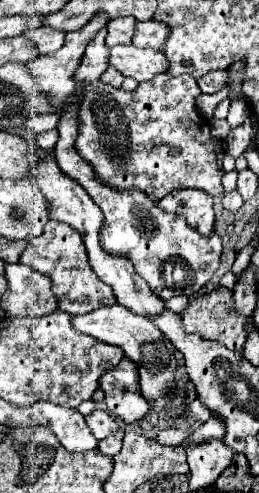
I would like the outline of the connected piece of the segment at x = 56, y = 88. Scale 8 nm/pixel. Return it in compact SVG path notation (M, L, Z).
M94 16L94 20L90 20L90 24L86 24L86 28L80 28L78 32L66 32L66 40L62 44L62 48L58 52L52 52L52 54L46 54L46 56L36 56L30 64L28 64L28 70L30 74L34 76L34 80L38 82L38 90L46 92L52 102L54 102L54 108L56 108L56 114L62 112L64 108L64 102L70 94L74 94L74 88L76 88L76 80L74 80L74 72L80 64L80 58L84 54L84 48L88 46L88 42L98 34L98 30L102 26L106 26L106 16Z

